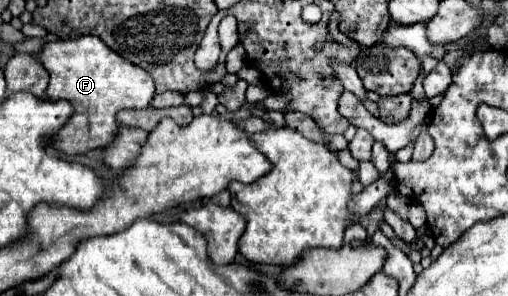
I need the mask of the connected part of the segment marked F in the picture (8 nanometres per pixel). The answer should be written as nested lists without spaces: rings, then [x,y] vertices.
[[[98,37],[52,41],[42,47],[38,61],[50,73],[48,99],[66,99],[74,105],[70,121],[66,121],[66,125],[50,139],[50,147],[64,155],[78,155],[106,147],[118,129],[116,113],[122,109],[146,109],[154,97],[154,81],[150,73],[106,49]]]

